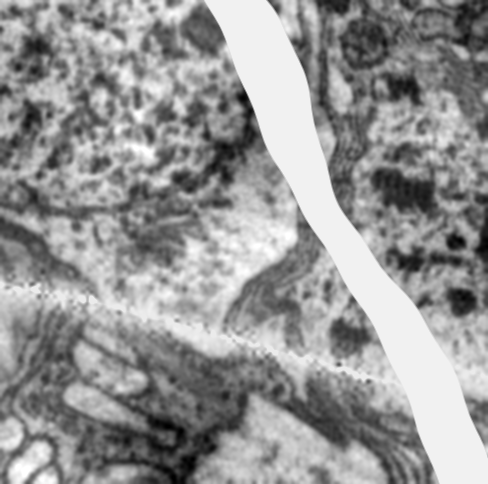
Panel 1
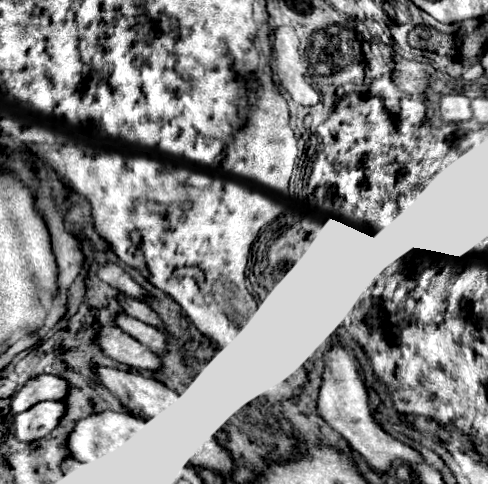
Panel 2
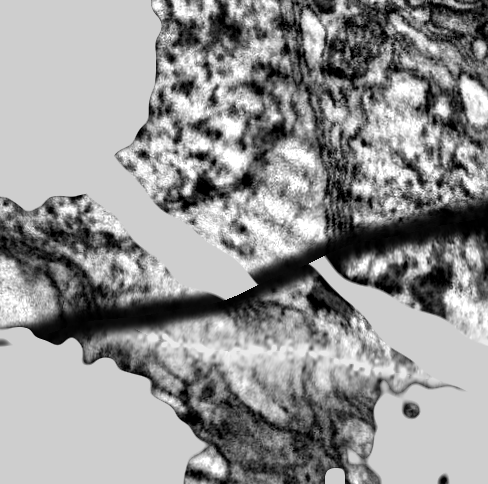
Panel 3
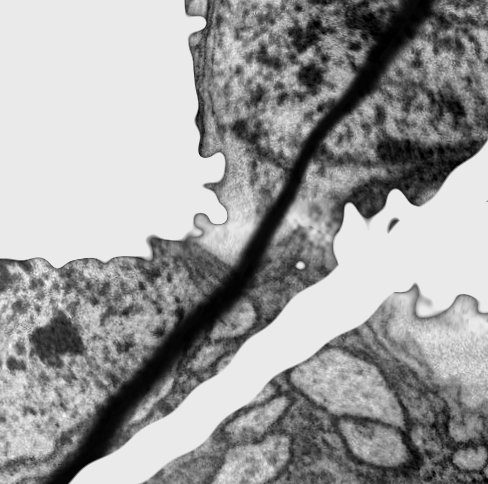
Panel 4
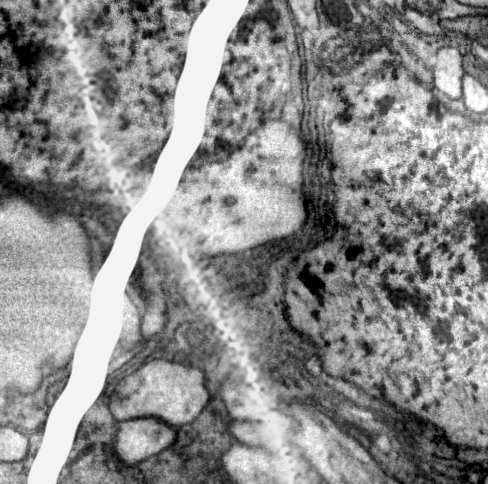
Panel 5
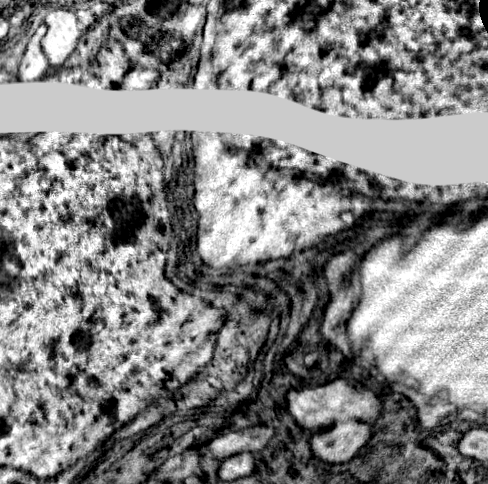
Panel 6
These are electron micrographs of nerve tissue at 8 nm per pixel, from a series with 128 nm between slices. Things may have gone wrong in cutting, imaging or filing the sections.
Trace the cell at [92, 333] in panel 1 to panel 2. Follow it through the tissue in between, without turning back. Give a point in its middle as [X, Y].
[154, 338]

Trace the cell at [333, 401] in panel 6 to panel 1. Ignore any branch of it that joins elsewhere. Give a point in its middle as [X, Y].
[40, 453]

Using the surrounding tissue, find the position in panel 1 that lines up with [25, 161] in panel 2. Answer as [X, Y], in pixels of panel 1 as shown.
[9, 219]

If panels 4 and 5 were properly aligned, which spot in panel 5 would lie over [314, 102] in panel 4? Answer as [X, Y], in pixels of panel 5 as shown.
[159, 97]

